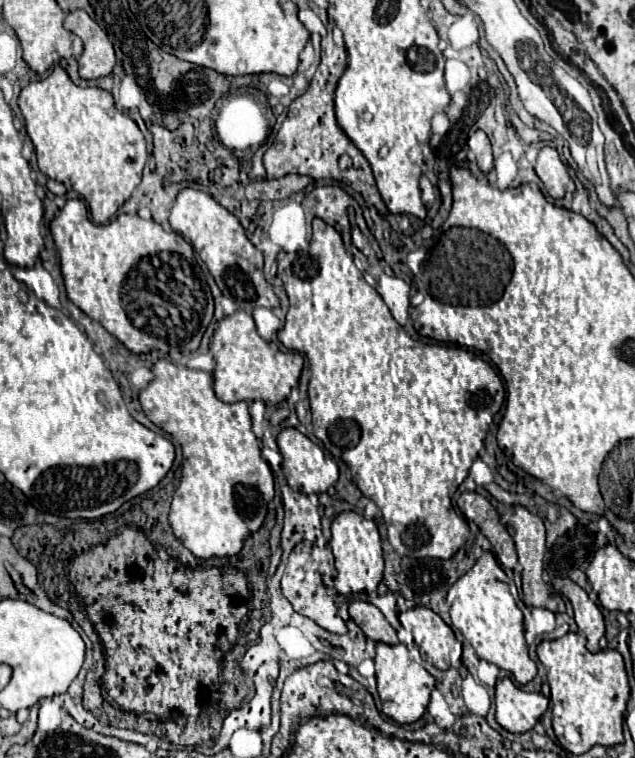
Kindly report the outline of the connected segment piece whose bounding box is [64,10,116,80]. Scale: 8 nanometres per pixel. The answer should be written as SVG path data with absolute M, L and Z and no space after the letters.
M74 10L66 14L64 28L80 36L84 42L84 54L78 60L80 66L80 78L84 80L96 80L102 76L108 76L114 68L114 47L102 30L84 10Z

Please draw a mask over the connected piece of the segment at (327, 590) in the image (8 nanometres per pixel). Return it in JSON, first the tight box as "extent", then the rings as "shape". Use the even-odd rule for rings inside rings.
{"extent":[282,544,348,634],"shape":[[[296,544],[294,552],[288,558],[286,572],[282,576],[282,594],[288,598],[288,602],[294,606],[294,610],[310,620],[314,620],[318,626],[322,626],[328,632],[334,634],[346,634],[348,628],[344,620],[338,614],[334,588],[334,556],[330,550],[322,550],[316,544]]]}

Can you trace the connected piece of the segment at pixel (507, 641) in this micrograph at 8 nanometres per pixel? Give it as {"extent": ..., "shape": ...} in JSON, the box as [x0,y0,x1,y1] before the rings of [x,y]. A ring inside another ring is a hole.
{"extent":[448,552,542,684],"shape":[[[484,552],[476,560],[476,564],[448,592],[452,626],[458,628],[462,632],[462,636],[472,644],[478,658],[488,660],[488,662],[496,664],[498,668],[512,672],[518,684],[528,684],[537,675],[538,670],[536,663],[532,662],[528,656],[526,642],[528,645],[533,644],[536,638],[542,634],[536,634],[536,624],[534,624],[532,609],[530,609],[531,616],[525,629],[524,640],[524,616],[520,609],[528,607],[520,599],[514,581],[506,580],[510,587],[508,588],[508,584],[500,578],[506,578],[506,574],[500,568],[496,556],[492,552]]]}

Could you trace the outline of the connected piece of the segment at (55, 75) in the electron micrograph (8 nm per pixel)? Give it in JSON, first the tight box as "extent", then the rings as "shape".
{"extent":[18,66,148,224],"shape":[[[56,66],[48,78],[22,88],[18,106],[34,142],[40,170],[78,192],[90,204],[96,224],[108,222],[142,180],[148,154],[138,124],[116,110],[110,92],[76,86],[62,66]]]}

